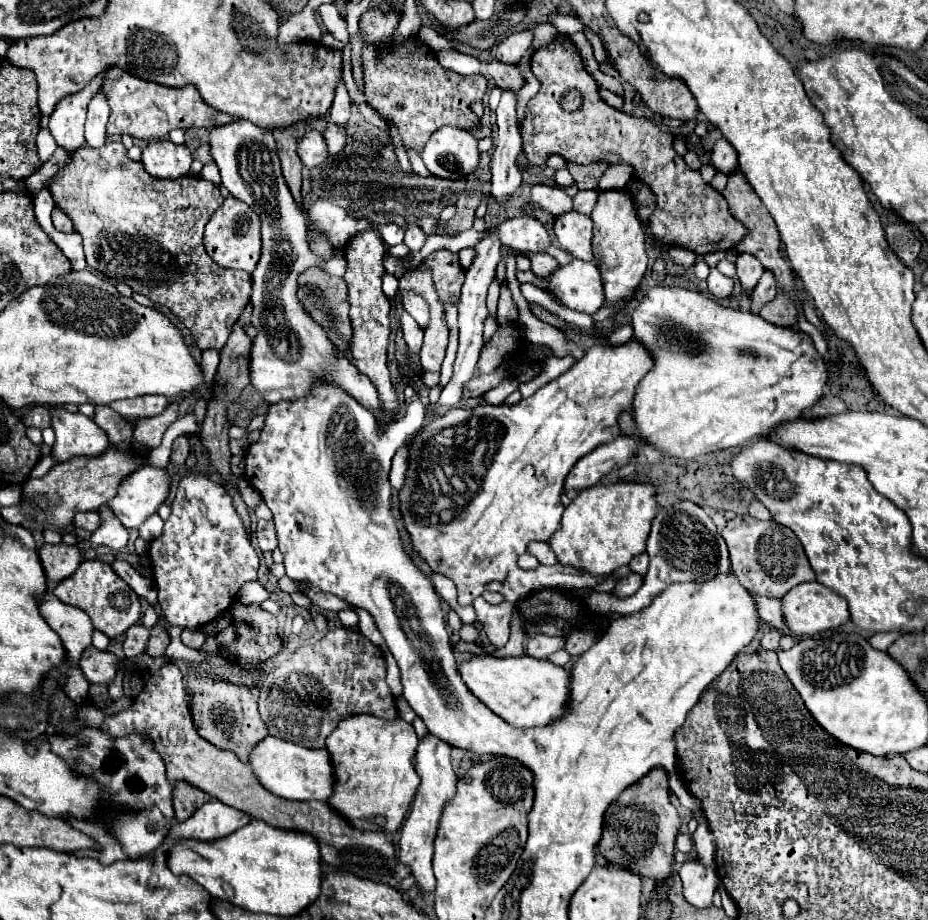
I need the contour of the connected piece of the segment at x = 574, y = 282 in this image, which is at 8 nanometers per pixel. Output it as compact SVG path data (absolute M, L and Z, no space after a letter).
M573 258L569 264L559 266L553 274L549 274L547 278L539 278L537 274L529 272L517 272L519 282L531 282L537 288L543 288L547 294L551 294L559 304L577 310L577 312L585 312L585 314L593 314L597 312L603 304L605 304L605 296L603 296L603 284L601 284L601 276L597 272L597 266L593 262L585 262L585 260L577 260Z

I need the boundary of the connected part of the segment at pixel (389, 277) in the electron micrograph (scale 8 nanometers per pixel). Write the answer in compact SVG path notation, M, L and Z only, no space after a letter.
M385 273L382 279L382 290L391 301L399 291L399 280L394 275Z

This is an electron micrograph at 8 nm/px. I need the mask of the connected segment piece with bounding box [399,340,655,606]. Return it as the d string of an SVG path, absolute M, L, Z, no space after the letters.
M629 340L619 346L597 342L565 374L539 388L527 400L513 406L481 404L477 410L451 408L413 440L405 492L399 494L405 526L411 534L413 548L427 560L431 570L443 572L455 582L457 602L461 606L471 604L485 590L501 592L507 602L515 604L543 588L569 592L573 588L593 588L601 582L559 563L523 570L517 558L525 552L531 538L547 538L559 528L565 510L561 502L565 476L581 456L621 436L619 416L621 412L633 412L635 390L653 366L653 354L639 340Z

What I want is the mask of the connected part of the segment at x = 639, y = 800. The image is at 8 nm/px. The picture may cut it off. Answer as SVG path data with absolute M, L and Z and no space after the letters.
M653 768L647 776L631 784L605 812L605 832L599 844L599 852L611 862L619 864L641 876L649 876L655 882L665 882L673 868L675 836L679 832L679 816L671 804L669 772L665 768Z

